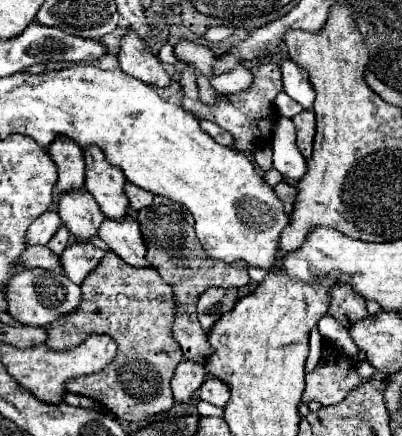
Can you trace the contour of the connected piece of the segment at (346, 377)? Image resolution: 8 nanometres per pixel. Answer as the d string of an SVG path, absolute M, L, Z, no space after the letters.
M324 344L322 360L314 368L314 372L306 374L306 390L302 402L308 404L314 400L322 406L330 406L344 400L346 394L362 382L364 378L356 374L352 360L342 356L330 344Z

